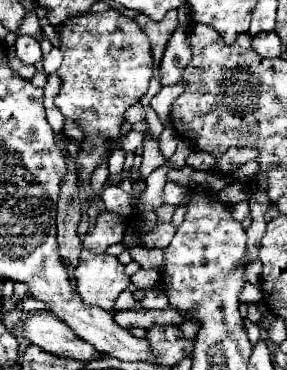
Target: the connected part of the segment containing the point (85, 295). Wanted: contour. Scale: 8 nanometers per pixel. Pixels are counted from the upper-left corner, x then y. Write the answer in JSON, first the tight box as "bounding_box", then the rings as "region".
{"bounding_box":[75,249,131,311],"region":[[[81,249],[75,279],[81,301],[107,311],[113,309],[119,293],[131,283],[131,279],[125,275],[125,265],[121,265],[117,257],[105,253],[95,255],[89,249]]]}

